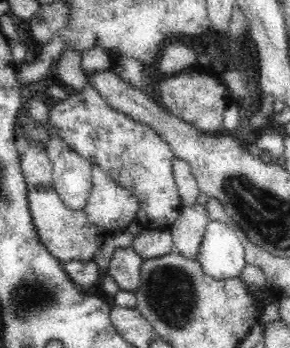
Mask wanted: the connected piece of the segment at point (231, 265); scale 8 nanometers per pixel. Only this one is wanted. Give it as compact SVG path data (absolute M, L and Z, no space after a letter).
M210 221L204 233L198 261L204 273L216 281L230 281L242 275L246 263L246 249L226 223Z

